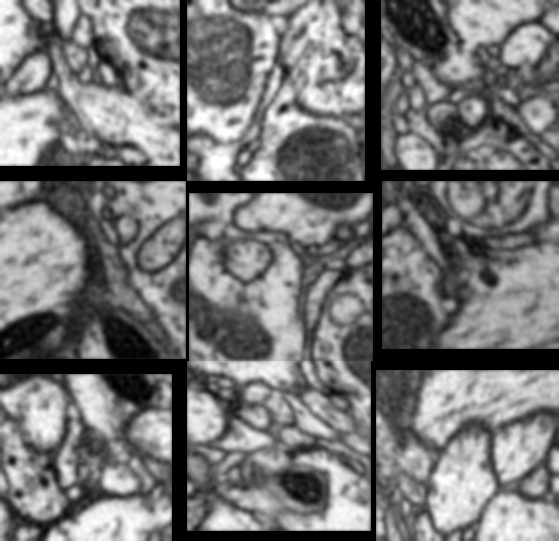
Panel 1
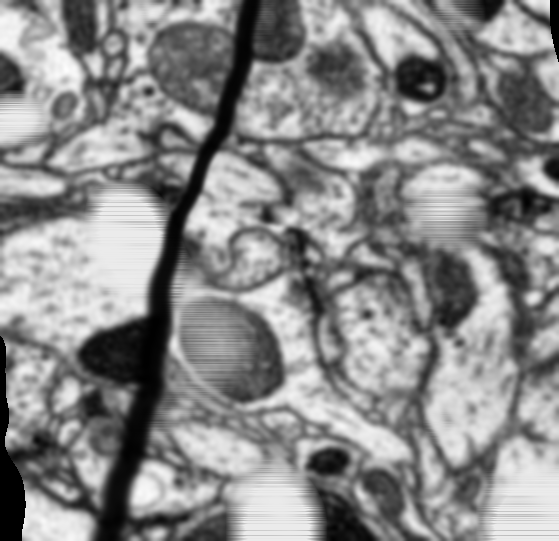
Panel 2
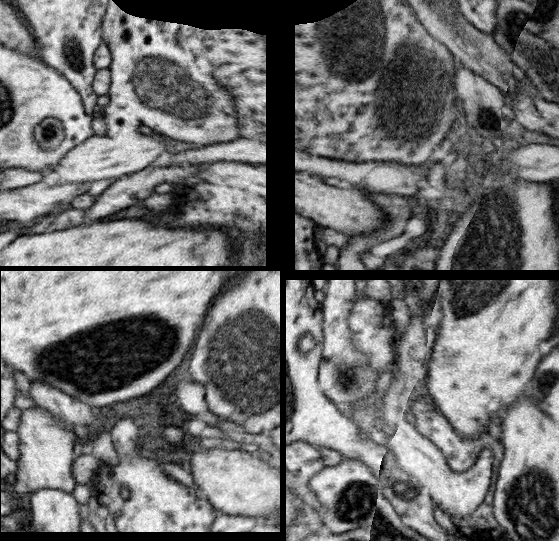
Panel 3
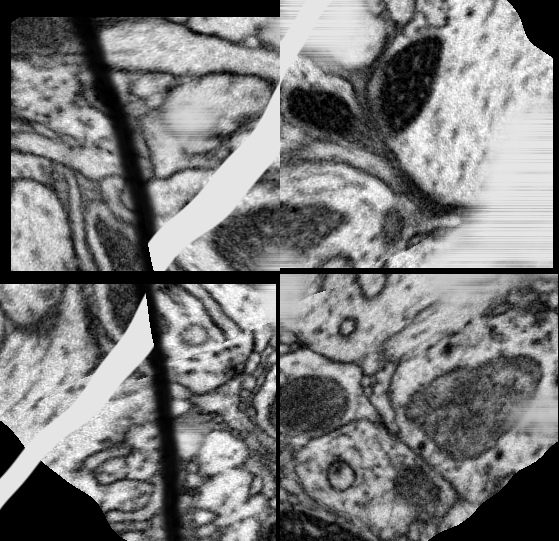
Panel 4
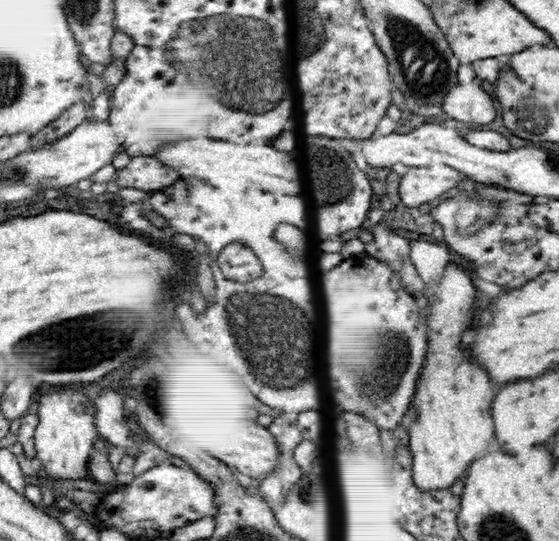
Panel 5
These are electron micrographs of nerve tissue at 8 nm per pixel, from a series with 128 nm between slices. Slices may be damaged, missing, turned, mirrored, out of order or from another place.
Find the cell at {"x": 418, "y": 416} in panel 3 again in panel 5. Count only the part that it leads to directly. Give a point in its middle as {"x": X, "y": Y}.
{"x": 429, "y": 515}

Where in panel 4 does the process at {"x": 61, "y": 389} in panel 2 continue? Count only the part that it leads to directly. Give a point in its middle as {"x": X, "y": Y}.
{"x": 399, "y": 0}

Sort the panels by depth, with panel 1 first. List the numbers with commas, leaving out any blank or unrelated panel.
1, 4, 5, 2, 3

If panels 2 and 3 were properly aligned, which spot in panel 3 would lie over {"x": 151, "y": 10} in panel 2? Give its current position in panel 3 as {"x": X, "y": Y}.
{"x": 124, "y": 36}

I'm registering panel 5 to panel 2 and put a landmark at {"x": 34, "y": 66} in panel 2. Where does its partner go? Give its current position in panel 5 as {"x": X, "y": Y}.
{"x": 41, "y": 55}

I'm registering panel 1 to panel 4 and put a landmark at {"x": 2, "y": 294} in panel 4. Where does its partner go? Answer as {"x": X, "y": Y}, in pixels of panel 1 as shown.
{"x": 492, "y": 445}

